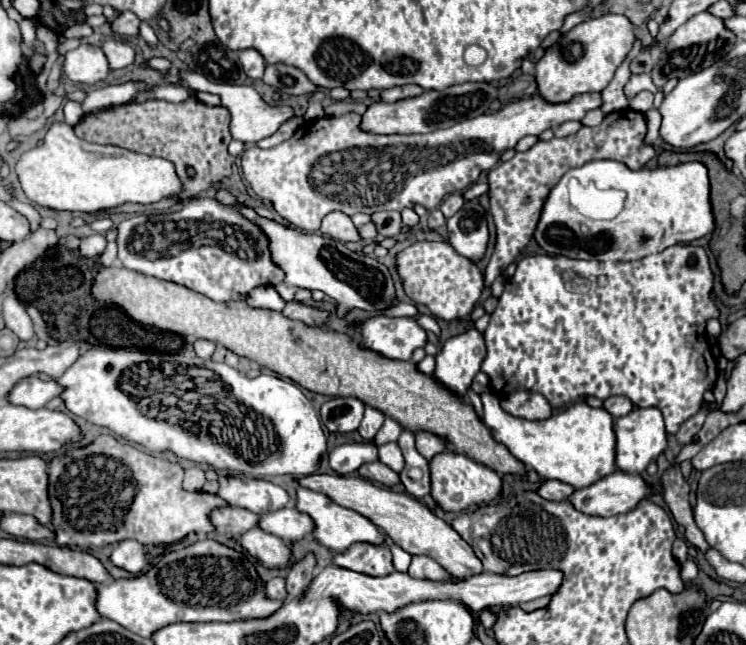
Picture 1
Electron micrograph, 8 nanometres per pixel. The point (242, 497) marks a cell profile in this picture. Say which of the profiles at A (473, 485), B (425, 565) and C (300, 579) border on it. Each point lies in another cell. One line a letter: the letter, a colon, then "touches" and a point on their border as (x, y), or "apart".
A: apart
B: apart
C: apart

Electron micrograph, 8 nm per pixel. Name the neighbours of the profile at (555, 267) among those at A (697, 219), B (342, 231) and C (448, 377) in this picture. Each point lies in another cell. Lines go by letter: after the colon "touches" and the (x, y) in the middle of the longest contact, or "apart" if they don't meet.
A: touches (615, 261)
B: apart
C: touches (486, 351)

